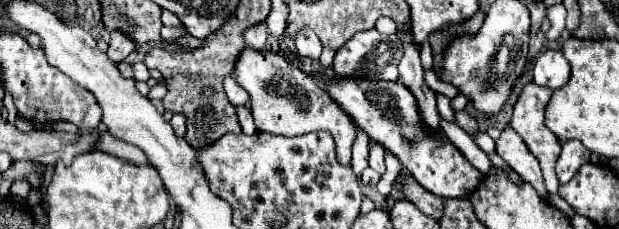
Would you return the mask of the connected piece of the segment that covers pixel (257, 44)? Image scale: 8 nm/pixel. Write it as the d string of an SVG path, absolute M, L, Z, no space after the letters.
M257 23L249 29L245 29L243 33L245 43L253 45L253 49L265 49L265 39L267 39L267 25L265 23Z

